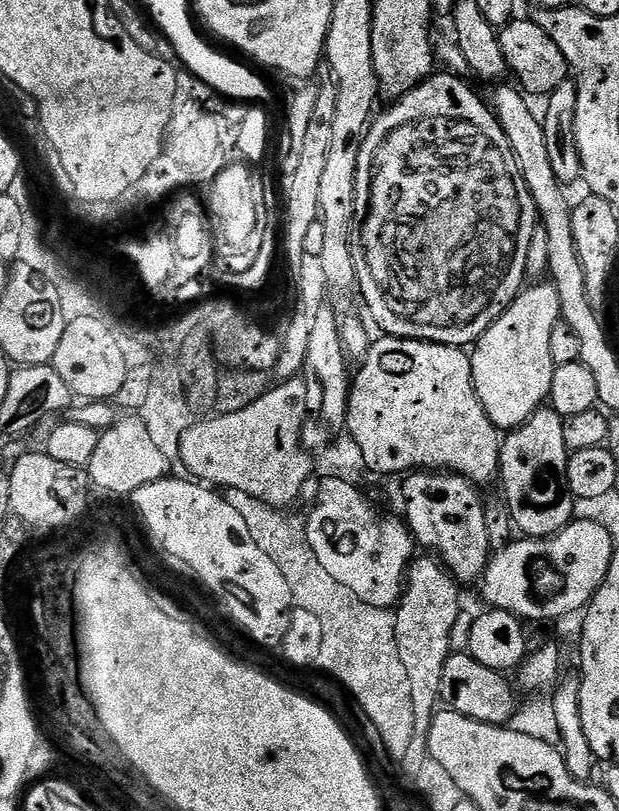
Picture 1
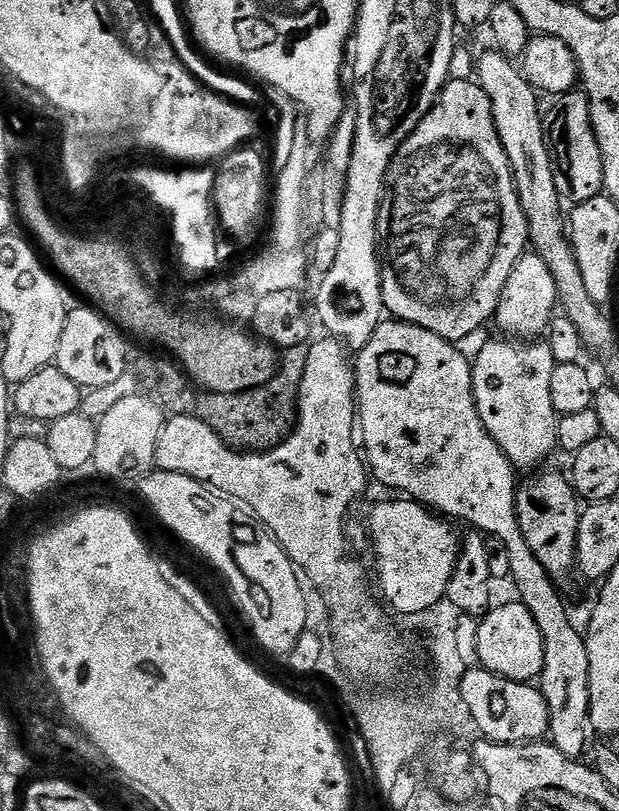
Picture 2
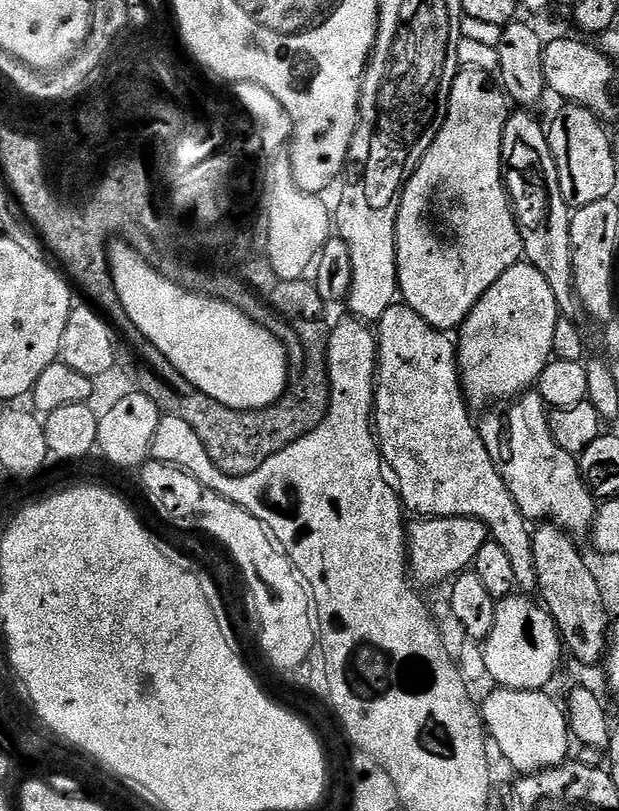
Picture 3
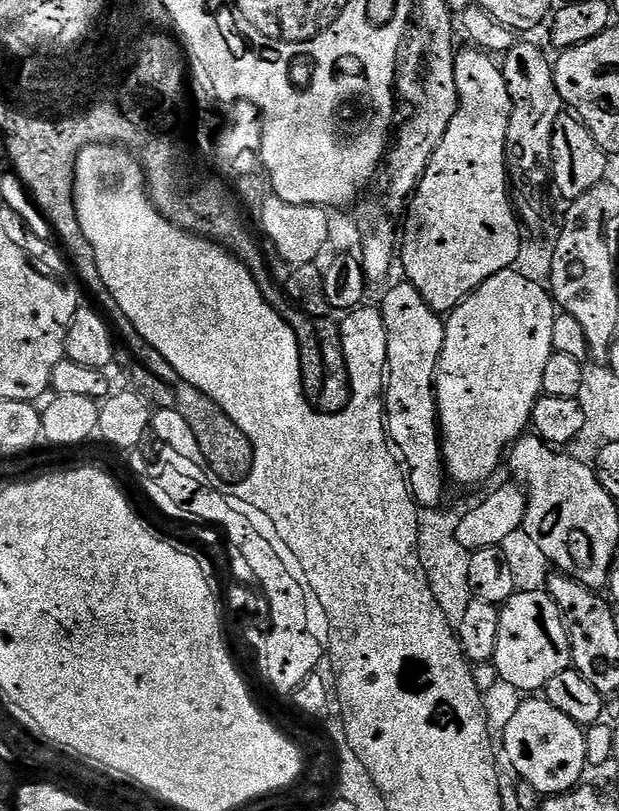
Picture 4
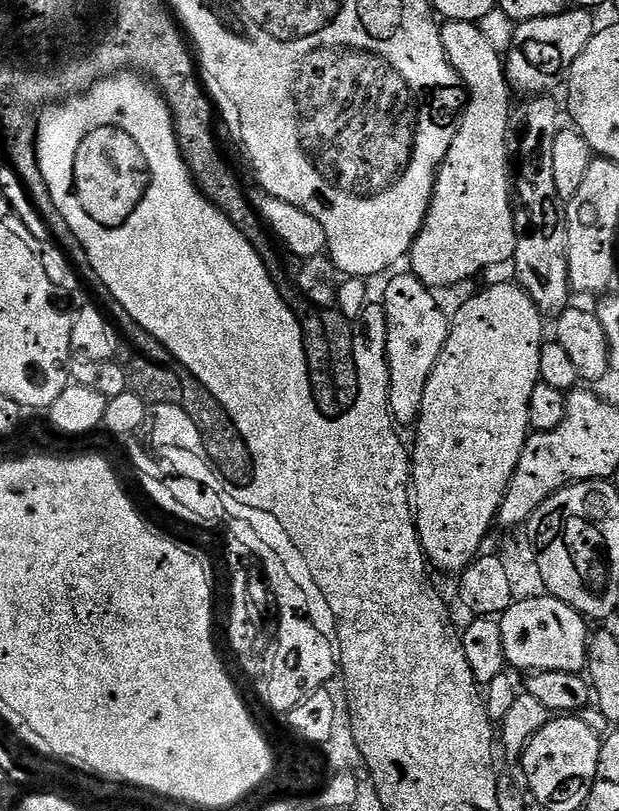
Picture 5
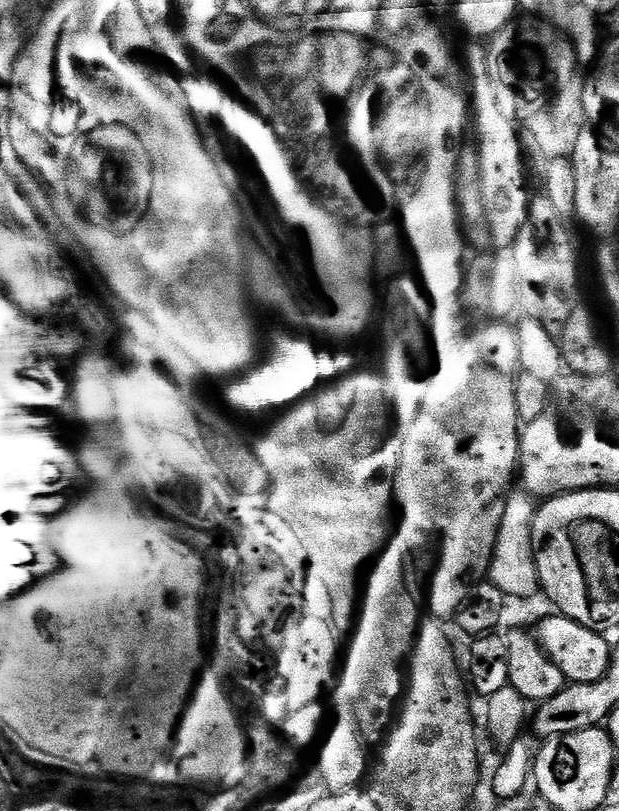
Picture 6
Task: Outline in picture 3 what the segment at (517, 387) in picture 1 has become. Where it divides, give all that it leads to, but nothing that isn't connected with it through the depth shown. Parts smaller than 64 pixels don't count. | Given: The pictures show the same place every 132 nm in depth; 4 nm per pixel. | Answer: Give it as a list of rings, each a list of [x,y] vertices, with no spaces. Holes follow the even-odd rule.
[[[529,390],[523,396],[516,397],[507,405],[504,416],[500,412],[492,412],[483,421],[479,421],[480,437],[502,478],[506,482],[506,490],[514,498],[518,510],[529,522],[551,522],[573,537],[587,537],[592,531],[592,523],[596,521],[598,501],[590,494],[586,482],[580,473],[577,457],[572,456],[558,442],[554,442],[554,434],[550,434],[548,421],[549,407],[541,398],[539,391]]]

